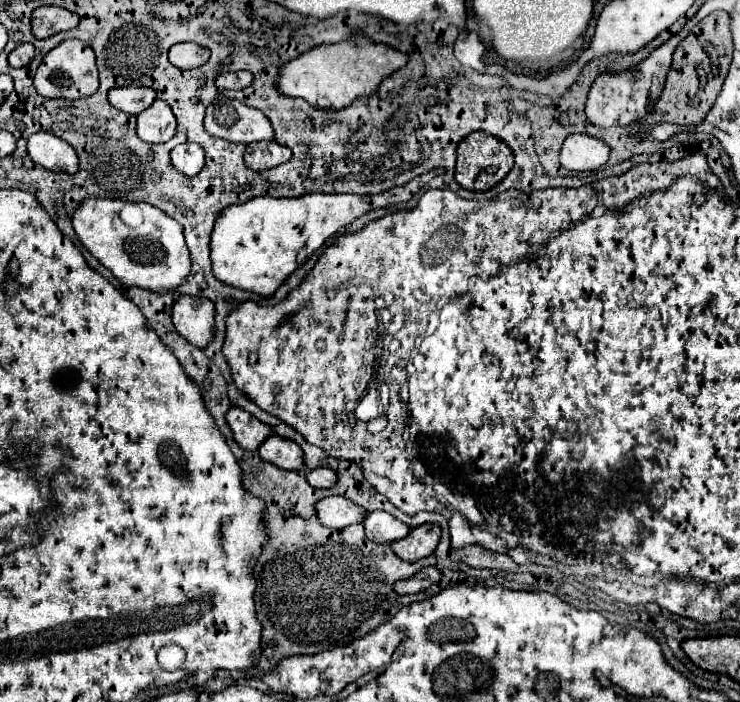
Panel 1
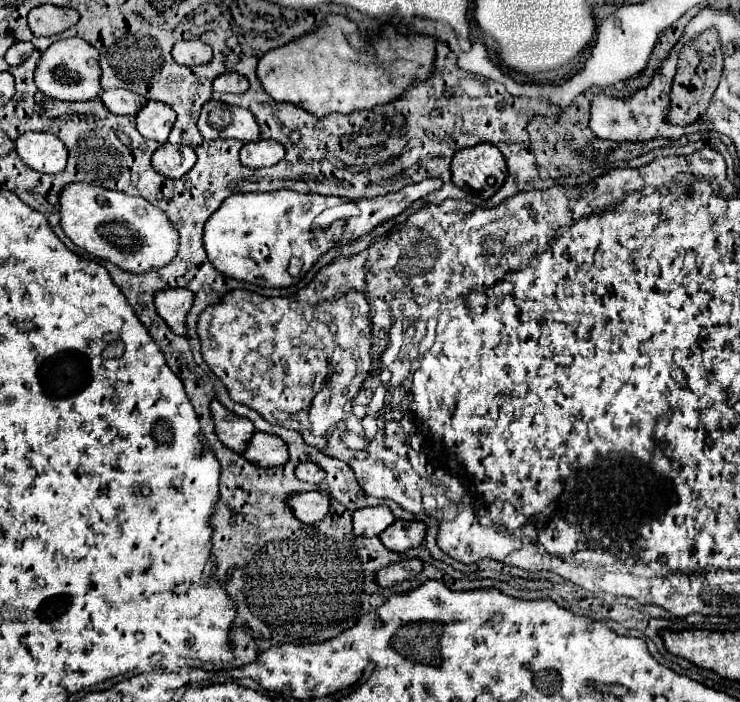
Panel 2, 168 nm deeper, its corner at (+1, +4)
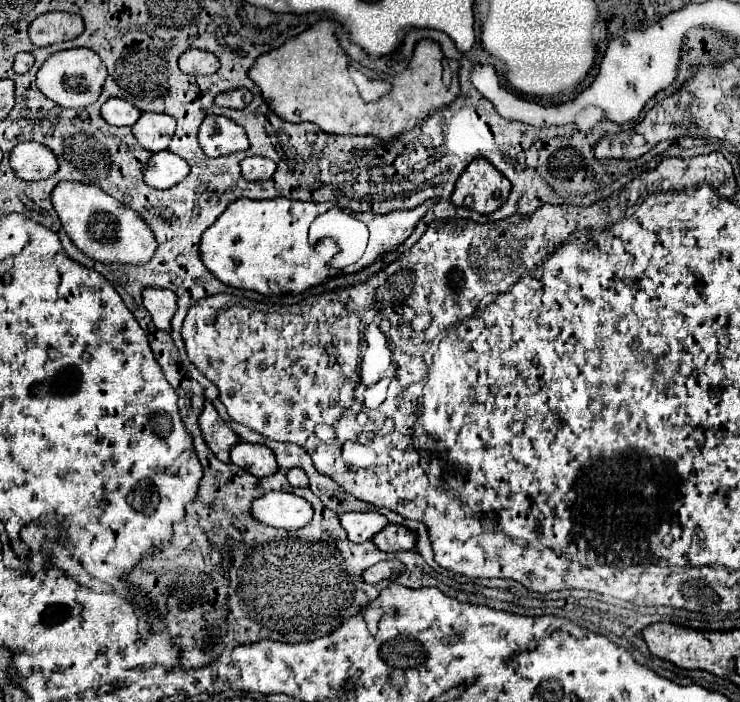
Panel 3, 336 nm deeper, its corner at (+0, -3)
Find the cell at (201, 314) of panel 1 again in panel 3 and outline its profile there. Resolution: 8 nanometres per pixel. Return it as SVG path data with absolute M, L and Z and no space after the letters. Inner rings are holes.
M149 288L143 292L143 306L159 330L171 332L171 318L177 312L177 294L169 290Z

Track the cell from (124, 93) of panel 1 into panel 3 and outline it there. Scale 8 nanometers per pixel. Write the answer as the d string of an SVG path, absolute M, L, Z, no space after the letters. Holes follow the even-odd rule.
M109 98L109 100L101 106L101 116L103 116L111 126L133 126L133 124L139 120L141 112L139 112L133 104L125 102L125 100L121 100L121 98Z

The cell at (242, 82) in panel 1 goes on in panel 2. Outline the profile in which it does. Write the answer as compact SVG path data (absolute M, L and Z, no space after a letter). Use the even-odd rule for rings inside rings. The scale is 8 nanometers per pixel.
M226 73L214 79L214 91L218 93L244 93L248 89L246 77L238 73Z

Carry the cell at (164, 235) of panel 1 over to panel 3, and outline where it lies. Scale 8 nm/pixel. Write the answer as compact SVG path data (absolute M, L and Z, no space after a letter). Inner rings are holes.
M59 182L51 194L53 208L71 242L89 258L103 264L147 264L155 250L157 238L151 226L129 206L105 194L93 184Z

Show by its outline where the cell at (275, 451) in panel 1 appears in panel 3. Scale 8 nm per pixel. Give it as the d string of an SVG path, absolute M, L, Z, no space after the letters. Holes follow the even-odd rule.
M239 442L233 450L231 450L231 462L237 464L239 468L251 472L257 478L263 476L271 476L273 472L279 470L275 454L269 446L261 446L261 444L247 444L247 442Z

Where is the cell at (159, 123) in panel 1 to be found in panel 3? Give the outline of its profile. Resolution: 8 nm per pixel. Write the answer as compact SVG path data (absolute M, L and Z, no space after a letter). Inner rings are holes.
M141 114L137 124L133 124L133 136L149 152L167 150L175 134L175 120L167 114Z

